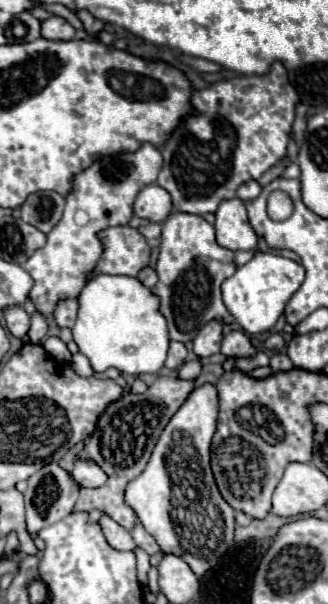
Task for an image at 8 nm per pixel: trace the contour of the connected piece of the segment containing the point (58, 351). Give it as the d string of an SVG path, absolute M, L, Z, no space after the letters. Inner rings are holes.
M46 337L46 339L42 341L42 347L46 349L46 353L48 353L54 361L58 361L58 363L70 363L72 353L68 351L66 343L64 343L60 337Z

